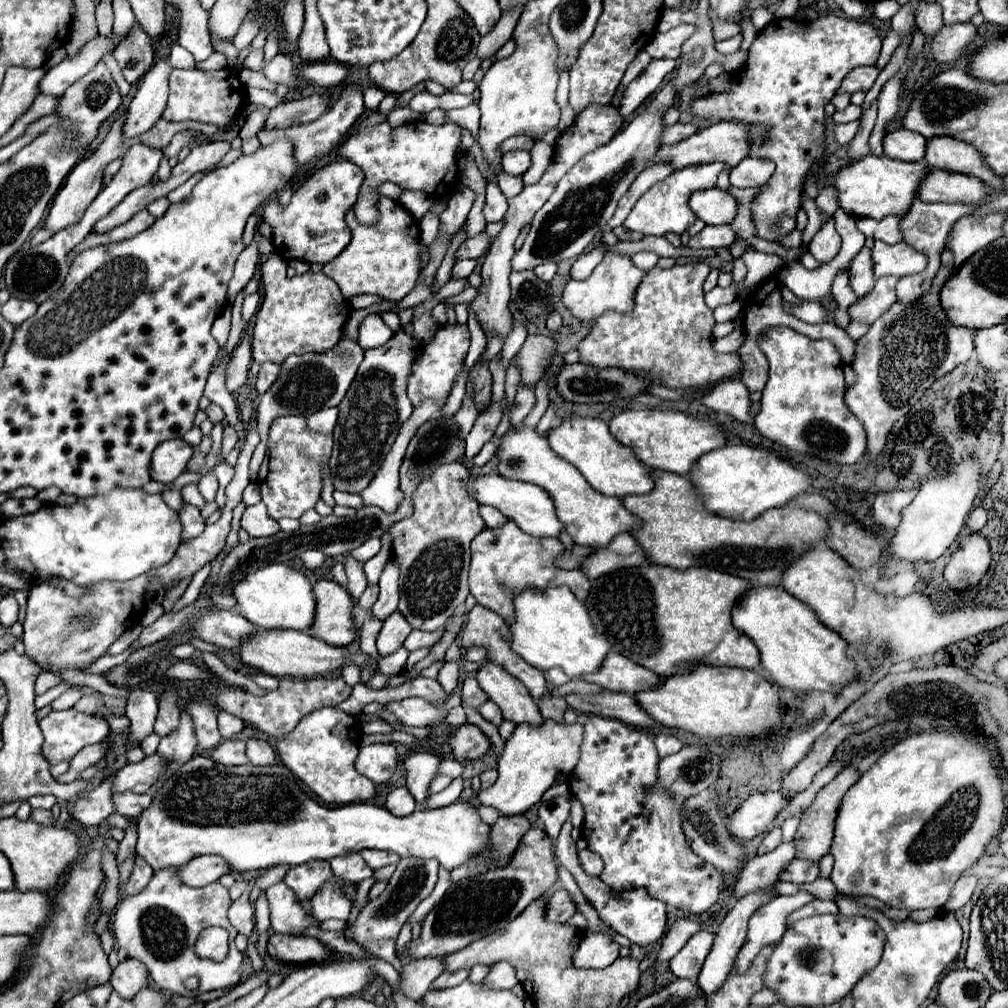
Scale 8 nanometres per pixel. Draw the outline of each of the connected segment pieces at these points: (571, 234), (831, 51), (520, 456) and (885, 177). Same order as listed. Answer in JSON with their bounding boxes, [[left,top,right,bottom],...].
[[512,109,666,271],[690,15,882,241],[498,425,642,549],[834,155,928,219]]

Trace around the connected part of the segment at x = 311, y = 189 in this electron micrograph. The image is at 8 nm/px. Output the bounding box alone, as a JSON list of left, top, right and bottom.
[264,161,364,263]

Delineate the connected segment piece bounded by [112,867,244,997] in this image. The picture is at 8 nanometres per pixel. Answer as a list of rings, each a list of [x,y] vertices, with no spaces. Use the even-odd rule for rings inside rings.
[[[164,869],[156,871],[148,887],[140,891],[140,895],[130,895],[128,899],[122,899],[114,913],[112,931],[116,937],[116,943],[128,951],[128,957],[142,961],[154,983],[168,993],[174,995],[186,995],[196,997],[206,991],[234,987],[242,981],[242,965],[244,965],[244,953],[240,953],[234,947],[236,929],[228,921],[228,909],[232,905],[232,899],[228,895],[228,889],[220,883],[212,883],[202,889],[192,889],[184,885],[178,877],[178,869]],[[216,925],[224,927],[230,933],[230,953],[224,961],[204,961],[194,955],[194,943],[202,929]],[[188,977],[198,977],[200,987],[196,991],[188,991],[182,981]]]

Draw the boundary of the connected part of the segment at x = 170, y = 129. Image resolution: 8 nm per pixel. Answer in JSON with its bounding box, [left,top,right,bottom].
[140,119,218,149]

